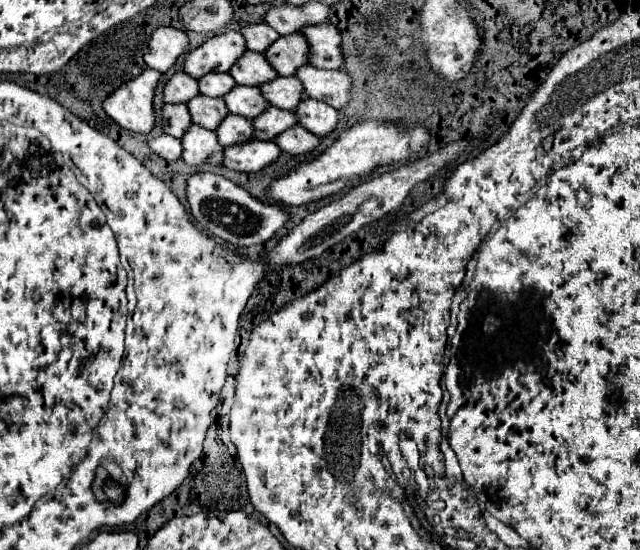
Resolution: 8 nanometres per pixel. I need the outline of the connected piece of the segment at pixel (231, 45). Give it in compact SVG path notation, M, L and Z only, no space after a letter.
M238 31L214 35L186 55L184 73L200 79L204 73L210 71L228 71L244 51L244 37Z

